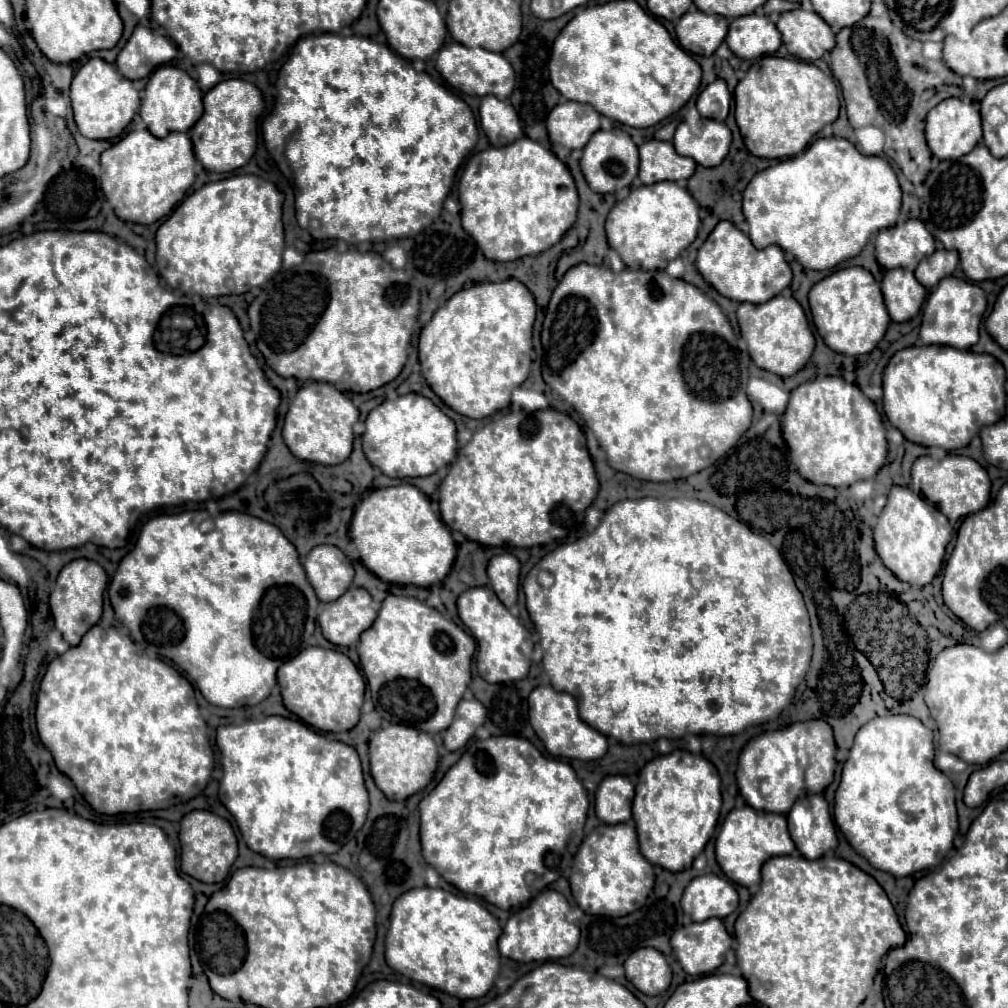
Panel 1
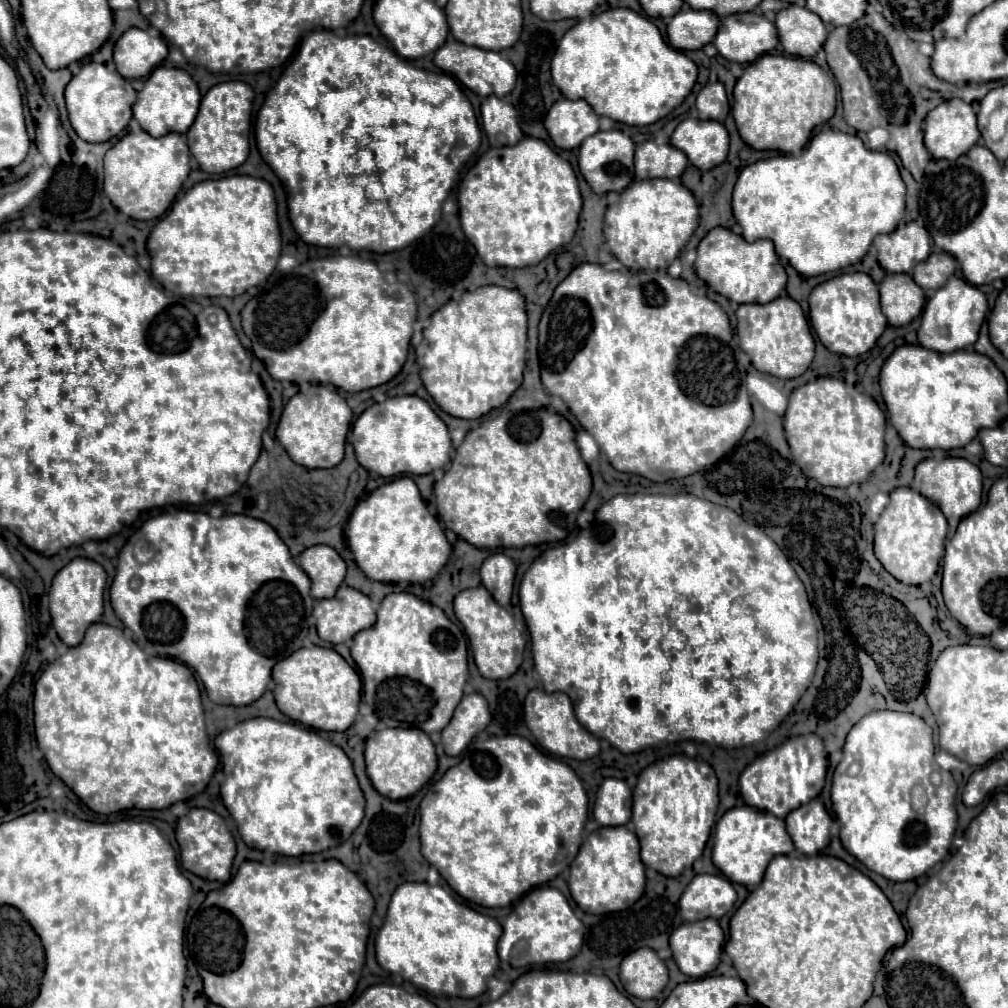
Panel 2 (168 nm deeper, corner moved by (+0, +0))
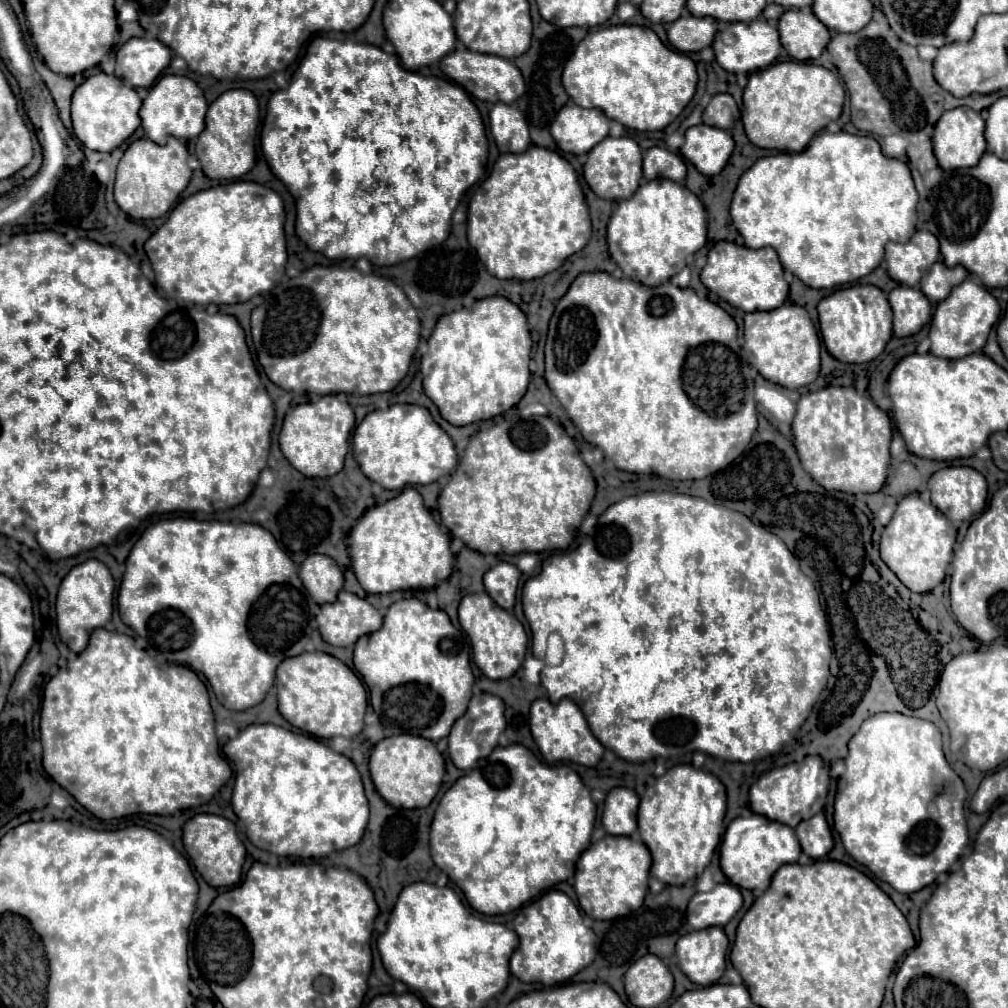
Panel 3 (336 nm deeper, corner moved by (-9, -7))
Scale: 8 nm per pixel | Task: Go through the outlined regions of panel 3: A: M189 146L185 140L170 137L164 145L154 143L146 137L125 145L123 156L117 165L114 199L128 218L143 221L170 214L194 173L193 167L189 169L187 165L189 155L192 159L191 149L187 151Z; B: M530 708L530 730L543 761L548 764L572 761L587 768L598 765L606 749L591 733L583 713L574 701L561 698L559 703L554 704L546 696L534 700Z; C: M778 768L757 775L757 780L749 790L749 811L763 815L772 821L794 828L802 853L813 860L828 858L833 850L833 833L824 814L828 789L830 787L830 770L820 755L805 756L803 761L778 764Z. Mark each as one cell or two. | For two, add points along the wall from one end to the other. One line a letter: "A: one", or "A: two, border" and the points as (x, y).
A: one
B: one
C: two, border (822, 812), (820, 811), (808, 818), (804, 818), (793, 827)

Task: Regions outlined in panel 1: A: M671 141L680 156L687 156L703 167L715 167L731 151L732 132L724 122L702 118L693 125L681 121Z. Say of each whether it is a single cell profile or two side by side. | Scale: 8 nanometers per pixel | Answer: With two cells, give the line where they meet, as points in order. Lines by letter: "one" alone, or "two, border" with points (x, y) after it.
A: one

